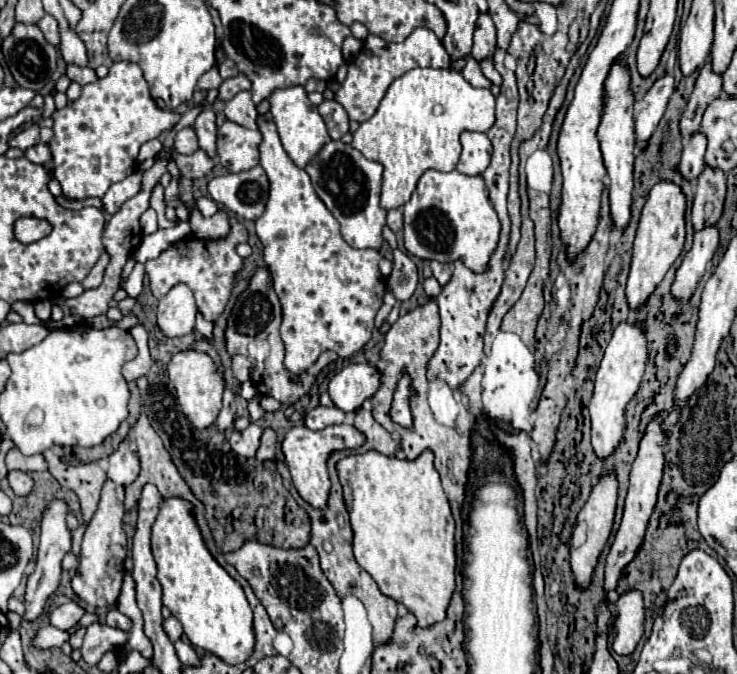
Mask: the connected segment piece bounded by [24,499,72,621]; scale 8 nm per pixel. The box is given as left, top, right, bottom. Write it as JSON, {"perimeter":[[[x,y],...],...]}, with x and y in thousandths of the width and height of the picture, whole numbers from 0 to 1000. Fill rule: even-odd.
{"perimeter":[[[73,740],[62,749],[60,761],[57,761],[57,773],[54,773],[54,809],[52,809],[52,829],[46,838],[46,847],[38,853],[38,874],[35,874],[35,918],[49,918],[60,901],[65,886],[79,874],[81,868],[81,832],[84,826],[95,818],[98,812],[98,797],[95,797],[95,785],[90,782],[90,764],[92,764],[92,746],[84,740]]]}

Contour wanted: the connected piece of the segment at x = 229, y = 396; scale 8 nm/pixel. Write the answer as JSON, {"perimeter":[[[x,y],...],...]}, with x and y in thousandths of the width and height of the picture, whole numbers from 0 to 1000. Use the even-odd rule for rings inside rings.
{"perimeter":[[[312,577],[304,580],[304,604],[296,616],[296,625],[293,625],[293,634],[299,642],[304,642],[309,634],[318,631],[318,622],[320,622],[320,598],[318,598],[318,583]]]}

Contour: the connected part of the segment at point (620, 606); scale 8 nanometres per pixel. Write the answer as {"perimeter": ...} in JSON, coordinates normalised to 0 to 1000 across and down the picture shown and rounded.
{"perimeter":[[[855,877],[836,892],[836,945],[830,963],[841,972],[855,972],[874,939],[874,898],[866,877]]]}

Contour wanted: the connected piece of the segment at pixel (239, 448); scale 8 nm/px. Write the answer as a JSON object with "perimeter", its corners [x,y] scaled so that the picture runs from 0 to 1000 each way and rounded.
{"perimeter":[[[339,628],[331,639],[318,639],[312,648],[312,660],[320,672],[331,675],[331,678],[345,678],[347,666],[353,660],[353,645],[355,636],[347,628]]]}

